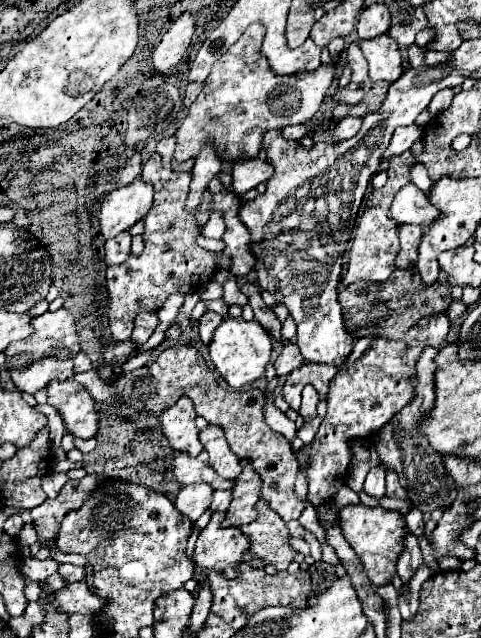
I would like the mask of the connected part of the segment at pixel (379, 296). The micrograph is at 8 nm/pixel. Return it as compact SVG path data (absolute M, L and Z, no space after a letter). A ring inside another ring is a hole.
M415 266L409 270L395 270L393 276L385 282L355 282L339 292L345 326L355 338L379 336L389 340L401 340L401 336L405 336L405 332L415 326L423 316L445 312L451 300L453 298L449 286L443 286L441 282L425 286Z

